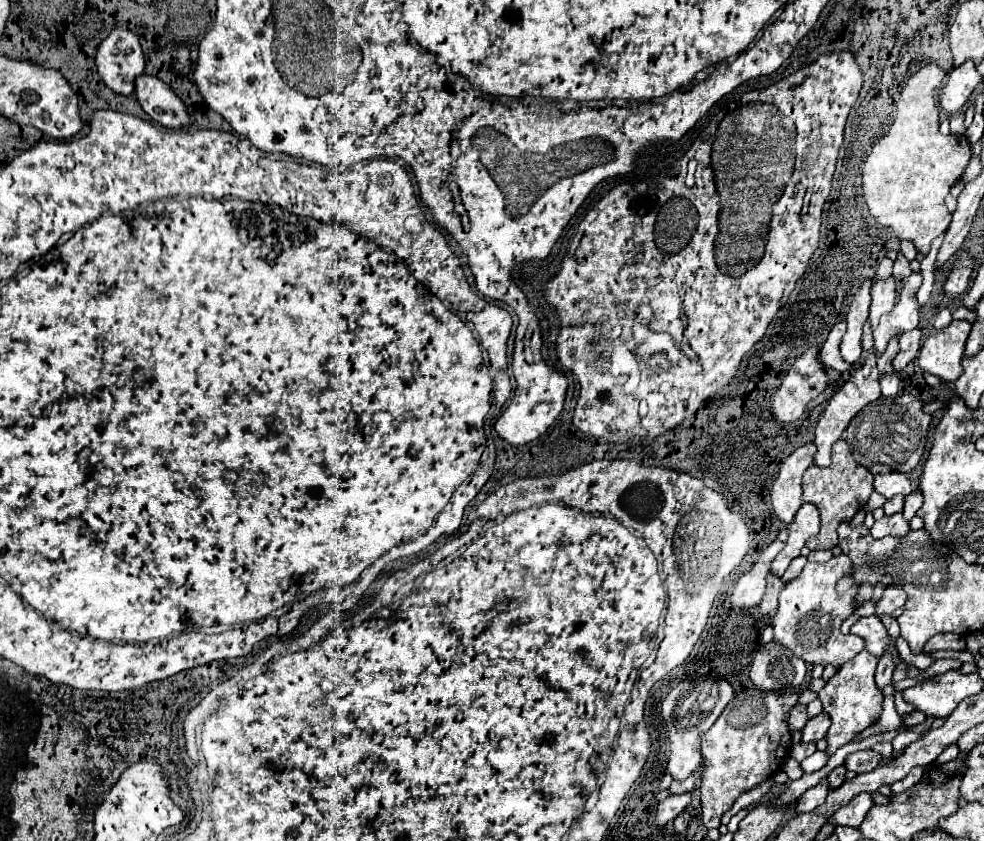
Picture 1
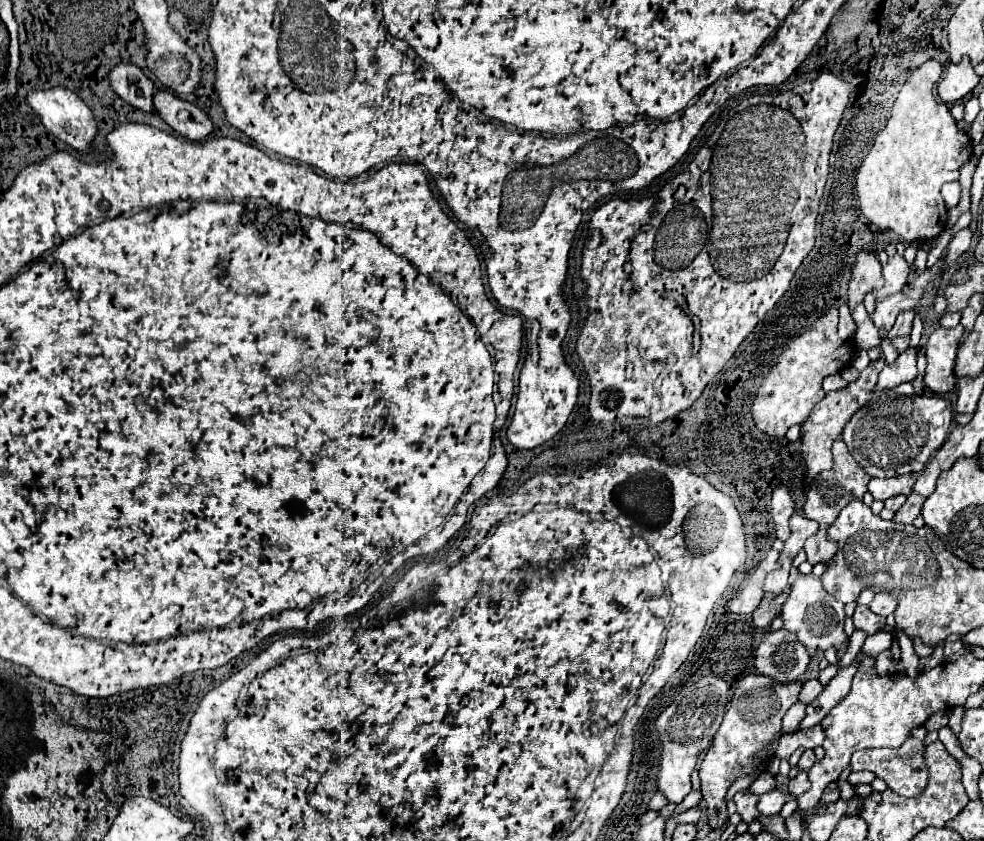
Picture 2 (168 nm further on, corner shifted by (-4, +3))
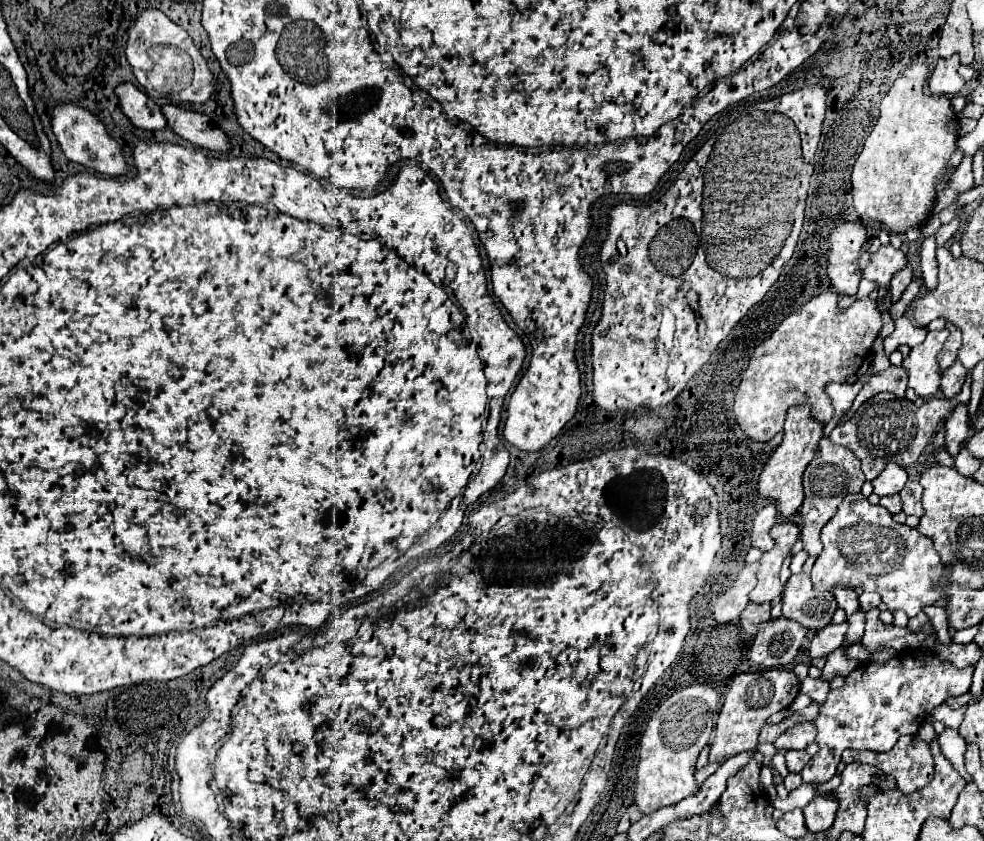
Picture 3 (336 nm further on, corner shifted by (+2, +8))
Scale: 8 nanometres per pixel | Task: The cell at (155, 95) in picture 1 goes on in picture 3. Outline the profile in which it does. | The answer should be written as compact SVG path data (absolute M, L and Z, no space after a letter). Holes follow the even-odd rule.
M165 105L163 115L167 119L167 125L189 143L219 153L227 153L231 149L227 135L207 115L187 111L175 105Z

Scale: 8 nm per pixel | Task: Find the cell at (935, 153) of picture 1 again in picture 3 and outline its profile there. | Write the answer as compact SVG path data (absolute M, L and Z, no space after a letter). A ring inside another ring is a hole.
M911 65L891 85L881 101L879 119L851 171L853 207L859 217L881 221L893 233L905 233L907 227L923 225L927 221L935 205L935 177L947 167L947 161L955 151L959 139L959 121L951 109L951 101L949 97L933 97L925 89L927 73L927 65Z

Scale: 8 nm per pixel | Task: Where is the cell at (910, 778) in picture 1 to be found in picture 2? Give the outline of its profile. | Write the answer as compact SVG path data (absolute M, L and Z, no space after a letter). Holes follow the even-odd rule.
M909 738L903 746L897 749L877 748L855 752L851 756L851 770L871 770L885 781L887 786L901 796L915 796L927 784L927 768L923 762L923 742Z

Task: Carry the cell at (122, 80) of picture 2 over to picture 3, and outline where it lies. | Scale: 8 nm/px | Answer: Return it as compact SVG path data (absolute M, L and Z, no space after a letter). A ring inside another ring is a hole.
M123 83L115 89L123 113L129 117L129 121L143 131L161 131L167 127L167 121L161 113L161 107L147 97L141 89L137 89L131 83Z

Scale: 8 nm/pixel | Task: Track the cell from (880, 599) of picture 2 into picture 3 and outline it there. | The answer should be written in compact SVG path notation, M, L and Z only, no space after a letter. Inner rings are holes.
M861 593L861 595L859 595L859 607L861 607L863 611L875 609L875 607L879 607L879 603L881 603L879 593Z

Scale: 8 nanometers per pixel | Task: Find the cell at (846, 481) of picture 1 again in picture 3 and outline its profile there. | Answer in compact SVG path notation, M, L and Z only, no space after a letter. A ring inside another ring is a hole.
M823 437L817 447L817 455L813 461L807 465L803 473L803 489L805 489L805 501L801 507L801 517L803 517L803 527L801 527L801 541L803 549L809 555L819 555L823 545L819 539L819 533L823 525L835 515L839 503L849 495L849 493L861 493L861 485L865 483L865 475L861 471L861 461L845 447L835 445L831 439Z

